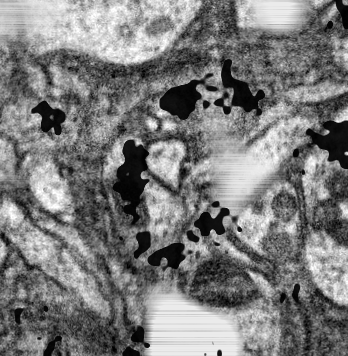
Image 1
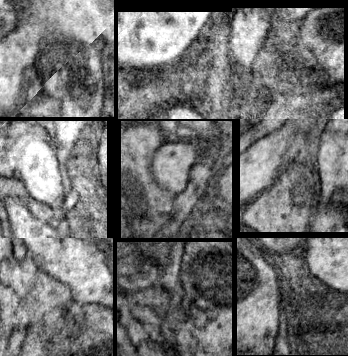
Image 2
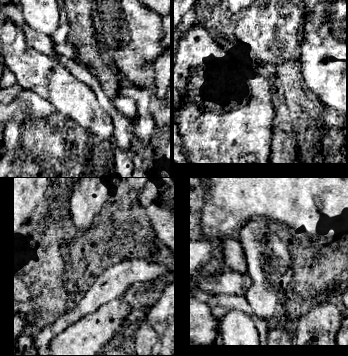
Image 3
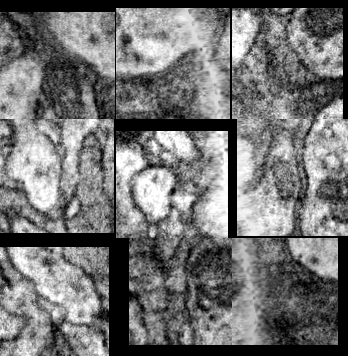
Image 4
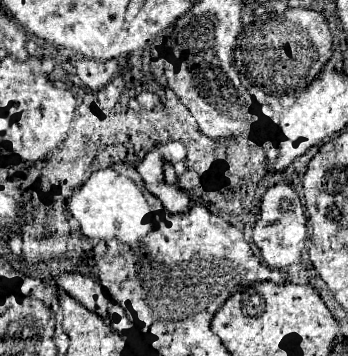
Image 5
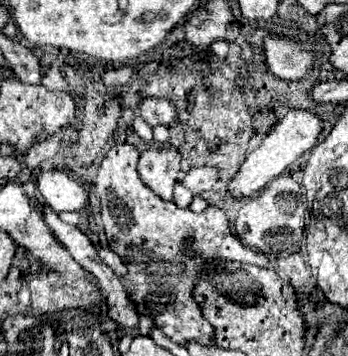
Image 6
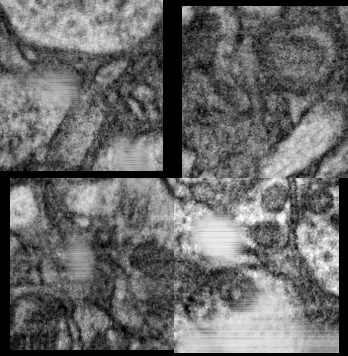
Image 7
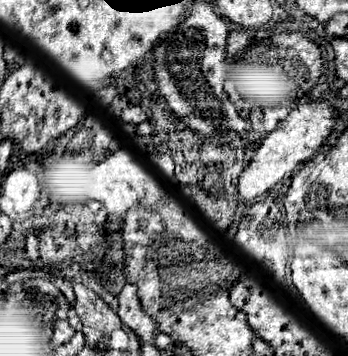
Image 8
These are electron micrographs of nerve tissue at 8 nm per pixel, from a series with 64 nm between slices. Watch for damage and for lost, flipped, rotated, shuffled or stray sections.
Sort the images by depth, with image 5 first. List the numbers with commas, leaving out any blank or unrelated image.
5, 8, 7, 6, 1, 3, 2, 4

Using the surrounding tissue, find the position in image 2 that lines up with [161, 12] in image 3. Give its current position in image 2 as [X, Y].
[177, 189]

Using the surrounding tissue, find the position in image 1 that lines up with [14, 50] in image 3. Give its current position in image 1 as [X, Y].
[17, 228]

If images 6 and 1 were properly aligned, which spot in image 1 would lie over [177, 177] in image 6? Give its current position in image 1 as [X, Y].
[184, 166]

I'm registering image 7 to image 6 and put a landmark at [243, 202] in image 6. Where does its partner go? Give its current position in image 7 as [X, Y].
[231, 197]

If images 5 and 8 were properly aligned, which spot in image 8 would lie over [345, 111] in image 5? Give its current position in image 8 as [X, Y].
[334, 130]

